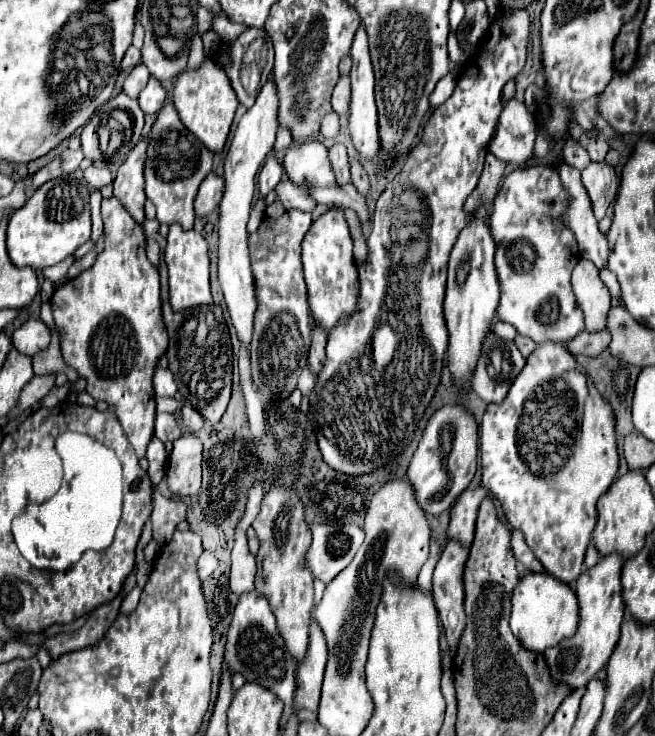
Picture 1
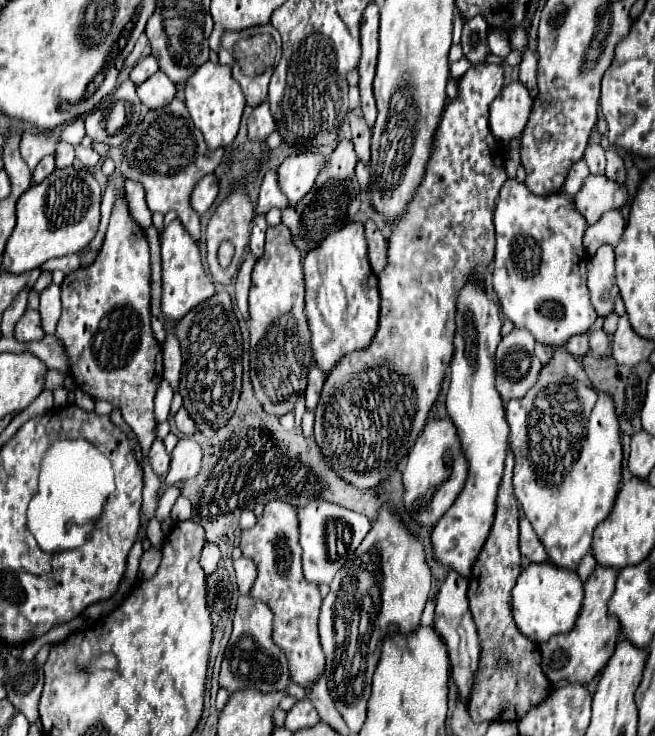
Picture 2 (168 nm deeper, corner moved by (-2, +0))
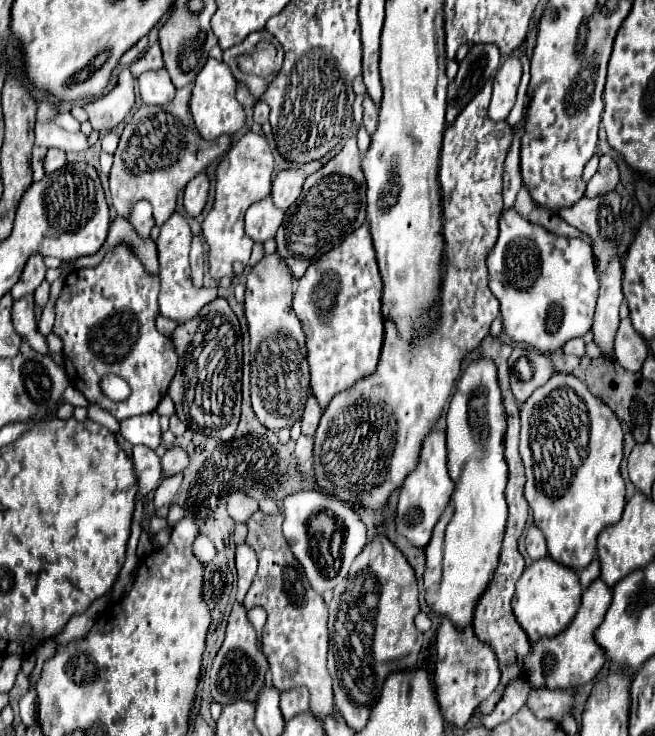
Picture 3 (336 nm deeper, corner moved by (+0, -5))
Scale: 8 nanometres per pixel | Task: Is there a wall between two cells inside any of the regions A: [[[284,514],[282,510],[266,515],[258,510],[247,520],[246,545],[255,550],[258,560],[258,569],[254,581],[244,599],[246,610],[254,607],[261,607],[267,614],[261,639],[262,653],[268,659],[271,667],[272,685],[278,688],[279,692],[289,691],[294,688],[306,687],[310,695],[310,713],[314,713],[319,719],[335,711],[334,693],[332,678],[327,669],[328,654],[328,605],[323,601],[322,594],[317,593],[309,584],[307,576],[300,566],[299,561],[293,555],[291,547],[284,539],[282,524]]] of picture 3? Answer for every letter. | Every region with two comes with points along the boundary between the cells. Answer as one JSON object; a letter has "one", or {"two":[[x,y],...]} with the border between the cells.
{"A":"one"}

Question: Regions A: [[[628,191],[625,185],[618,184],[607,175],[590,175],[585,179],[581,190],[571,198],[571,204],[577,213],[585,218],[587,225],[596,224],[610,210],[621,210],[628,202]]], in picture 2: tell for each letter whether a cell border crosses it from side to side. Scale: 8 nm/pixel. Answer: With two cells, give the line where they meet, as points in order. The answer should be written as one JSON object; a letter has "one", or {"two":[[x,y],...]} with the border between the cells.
{"A":"one"}

